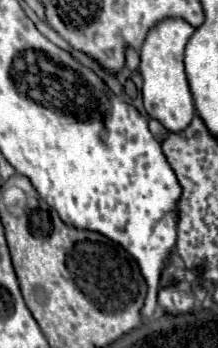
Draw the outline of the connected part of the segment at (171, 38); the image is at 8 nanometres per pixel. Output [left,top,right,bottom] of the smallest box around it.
[139,18,195,132]

